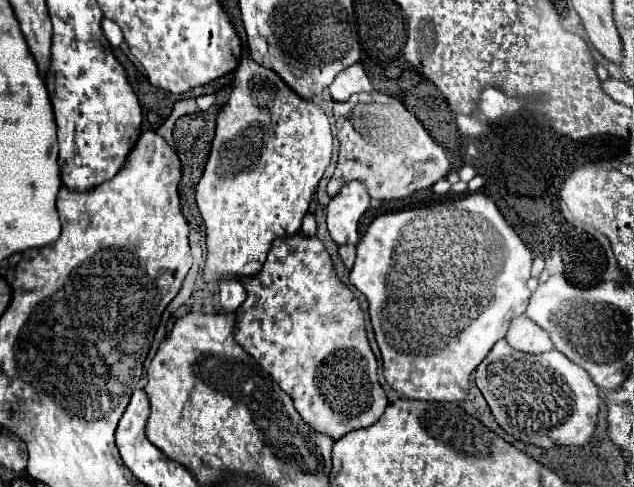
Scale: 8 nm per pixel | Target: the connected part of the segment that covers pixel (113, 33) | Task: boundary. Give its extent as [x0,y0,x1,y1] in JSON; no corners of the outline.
[102,19,124,47]

